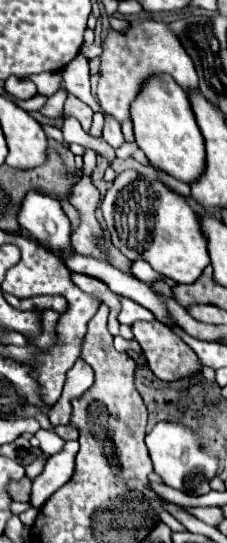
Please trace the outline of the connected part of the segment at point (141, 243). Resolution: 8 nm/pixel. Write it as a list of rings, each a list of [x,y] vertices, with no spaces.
[[[123,171],[119,177],[111,183],[107,189],[105,199],[101,201],[103,217],[107,223],[107,231],[111,235],[111,243],[129,259],[145,259],[157,273],[173,279],[175,283],[195,283],[203,269],[209,265],[209,253],[207,253],[207,241],[201,233],[201,223],[195,215],[195,211],[187,205],[187,201],[167,189],[163,183],[147,179],[135,171]]]

